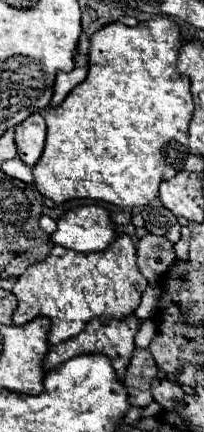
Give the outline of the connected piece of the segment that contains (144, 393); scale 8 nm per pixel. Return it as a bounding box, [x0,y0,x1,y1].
[124,348,158,408]

